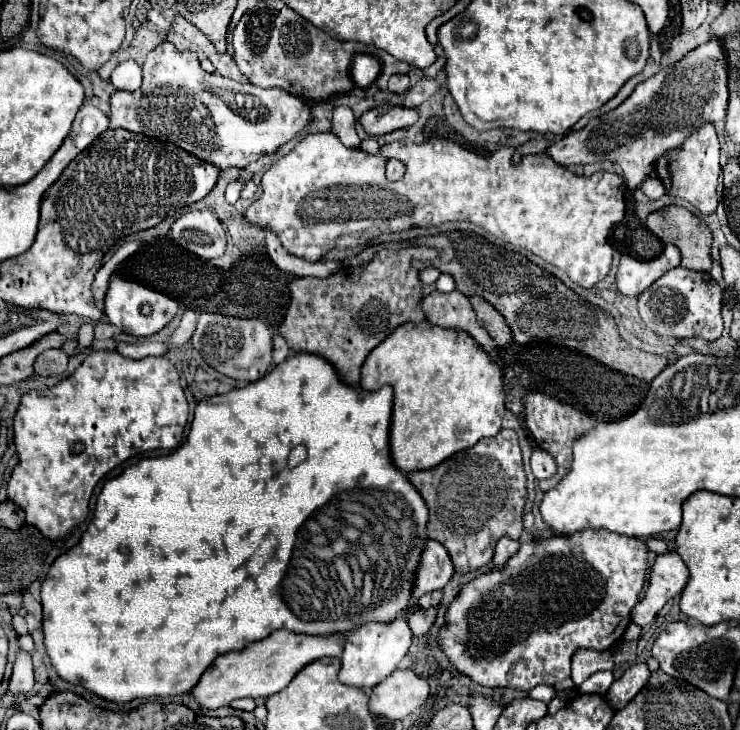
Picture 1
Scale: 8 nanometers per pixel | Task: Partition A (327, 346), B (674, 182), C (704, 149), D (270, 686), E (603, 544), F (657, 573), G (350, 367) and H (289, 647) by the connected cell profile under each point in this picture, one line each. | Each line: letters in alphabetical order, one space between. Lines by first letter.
A G
B C
D H
E
F

